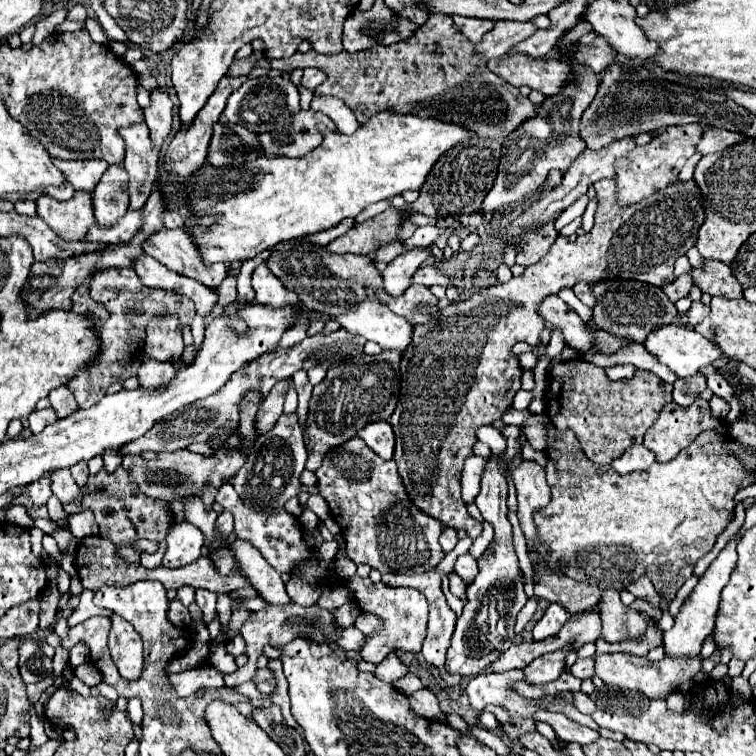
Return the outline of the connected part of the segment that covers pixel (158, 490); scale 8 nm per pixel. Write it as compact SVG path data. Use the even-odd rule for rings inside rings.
M244 399L244 415L240 415L240 427L238 427L238 431L246 439L242 451L232 451L232 453L220 451L220 443L216 443L216 439L214 439L212 447L218 449L216 457L196 457L196 453L190 453L188 449L180 449L176 453L142 451L140 455L122 455L122 467L126 471L132 471L132 477L136 479L136 483L140 483L140 489L144 493L148 493L152 497L162 497L168 501L180 501L180 495L184 495L184 491L196 491L196 495L202 495L206 481L210 481L212 487L220 489L222 479L230 479L244 465L246 453L252 449L252 443L256 441L256 433L254 433L256 411L258 411L258 405L248 403L248 399Z

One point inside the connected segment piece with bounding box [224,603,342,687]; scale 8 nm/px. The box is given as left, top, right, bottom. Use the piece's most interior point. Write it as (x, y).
(275, 623)

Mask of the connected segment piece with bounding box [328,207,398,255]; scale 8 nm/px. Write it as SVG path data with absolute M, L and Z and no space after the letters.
M394 207L384 211L380 217L354 225L342 237L334 239L328 245L328 251L336 253L356 253L356 255L370 255L376 249L396 241L398 227L394 227Z

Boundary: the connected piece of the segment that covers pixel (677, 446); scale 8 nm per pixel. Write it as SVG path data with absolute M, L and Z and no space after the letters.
M696 399L692 405L682 407L676 403L666 403L660 411L660 417L654 421L654 425L644 435L644 445L656 453L656 461L670 461L674 459L682 449L688 447L702 431L718 431L728 439L728 423L724 419L714 419L710 415L710 405L704 399Z

